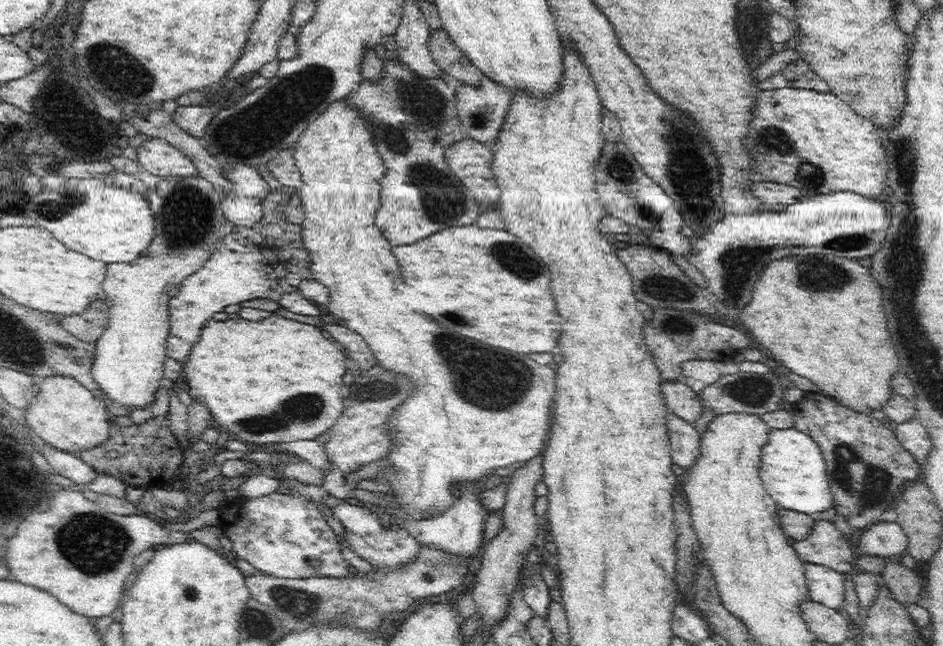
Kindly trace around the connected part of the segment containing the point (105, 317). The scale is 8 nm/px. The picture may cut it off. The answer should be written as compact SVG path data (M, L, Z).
M95 300L82 314L62 317L66 328L80 340L96 343L107 330L110 320L106 301Z

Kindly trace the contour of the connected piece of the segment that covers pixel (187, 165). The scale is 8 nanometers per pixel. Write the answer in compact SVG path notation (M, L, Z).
M148 137L134 150L137 164L159 177L197 175L196 167L182 152L162 138Z

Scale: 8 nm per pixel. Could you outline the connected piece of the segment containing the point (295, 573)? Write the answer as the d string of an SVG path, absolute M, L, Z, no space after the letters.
M274 491L268 496L246 501L238 497L225 505L223 520L220 522L224 536L233 543L235 557L246 560L267 575L278 578L307 579L320 576L346 576L349 574L347 560L342 558L340 547L334 539L335 530L329 525L327 517L318 506L302 494L288 491Z

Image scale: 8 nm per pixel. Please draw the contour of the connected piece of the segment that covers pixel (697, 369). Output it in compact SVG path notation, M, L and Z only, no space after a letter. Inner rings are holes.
M731 359L724 361L691 360L683 364L681 376L692 391L703 396L704 388L718 382L723 376L738 371L738 364Z

